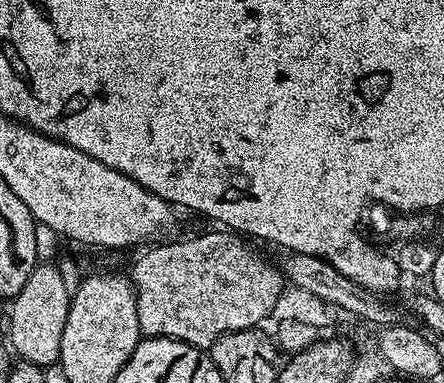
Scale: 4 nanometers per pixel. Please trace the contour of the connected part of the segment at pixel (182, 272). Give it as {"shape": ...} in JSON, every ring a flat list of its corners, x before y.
{"shape":[[216,228,213,234,200,234,185,242,168,242,165,246,153,245,148,248,153,250,145,249,145,254,133,264,130,271,132,287,136,289,141,335,173,338,191,346,211,348,223,334,259,327,260,321,273,313,275,302,286,289,286,279,280,273,279,265,272,263,271,266,247,244,249,245,241,235]]}

